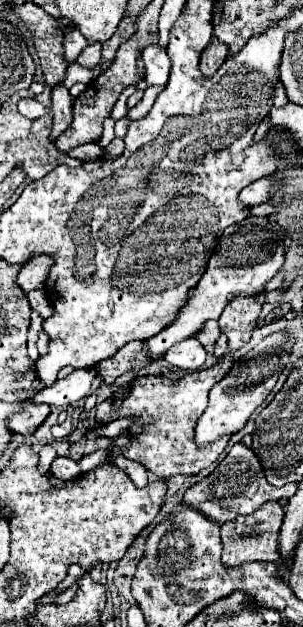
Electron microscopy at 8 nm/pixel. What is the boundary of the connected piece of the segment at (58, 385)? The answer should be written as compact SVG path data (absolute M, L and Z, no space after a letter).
M74 369L66 379L56 381L52 387L38 391L34 395L34 403L48 403L48 405L74 405L82 397L90 393L90 383L96 377L96 369Z

